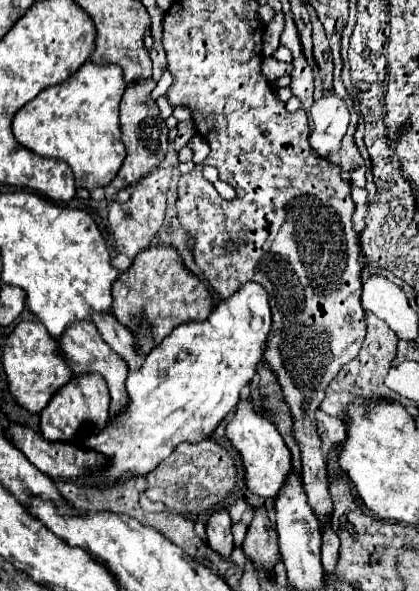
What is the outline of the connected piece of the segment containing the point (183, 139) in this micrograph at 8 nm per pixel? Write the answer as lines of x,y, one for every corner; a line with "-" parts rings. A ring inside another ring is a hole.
180,122
180,124
178,124
178,136
176,136
176,140
174,140
176,150
180,150
182,146
186,146
188,140
190,140
194,134
196,134
194,122

